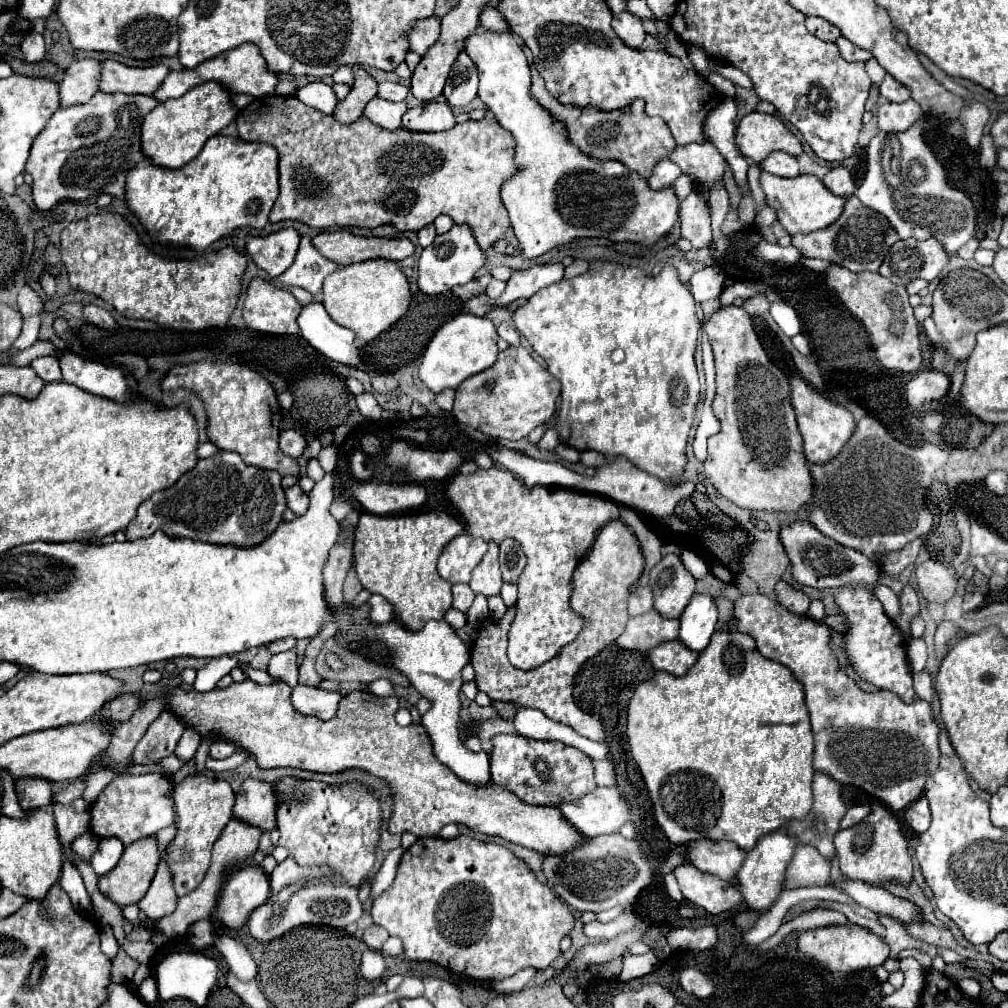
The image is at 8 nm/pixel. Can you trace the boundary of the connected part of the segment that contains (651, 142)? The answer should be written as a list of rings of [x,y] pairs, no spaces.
[[[532,66],[530,96],[534,96],[534,100],[552,114],[552,120],[558,120],[560,124],[564,124],[570,142],[578,146],[586,156],[596,158],[596,160],[618,160],[624,166],[628,166],[632,172],[640,174],[642,178],[648,178],[654,164],[660,162],[662,158],[668,158],[676,148],[670,128],[664,124],[664,120],[650,118],[648,114],[644,114],[642,100],[636,100],[628,108],[628,112],[598,112],[596,108],[584,110],[584,108],[570,106],[570,104],[564,106],[546,90],[544,80],[534,70],[534,66]]]

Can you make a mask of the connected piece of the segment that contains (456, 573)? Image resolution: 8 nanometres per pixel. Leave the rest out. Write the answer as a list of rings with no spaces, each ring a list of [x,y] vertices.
[[[468,534],[456,536],[444,548],[438,560],[440,576],[452,584],[470,582],[472,570],[480,564],[486,550],[488,550],[488,542],[478,536],[468,536]]]

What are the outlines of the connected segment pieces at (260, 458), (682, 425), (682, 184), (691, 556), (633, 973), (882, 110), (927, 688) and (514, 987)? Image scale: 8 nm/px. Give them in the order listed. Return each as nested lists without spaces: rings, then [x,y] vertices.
[[[198,360],[190,364],[178,364],[166,374],[162,380],[162,390],[178,388],[190,390],[202,400],[208,416],[206,434],[220,450],[238,452],[246,464],[278,470],[282,476],[300,474],[298,462],[278,448],[280,404],[272,384],[260,372],[224,360]]]
[[[592,262],[590,270],[586,274],[580,274],[576,278],[570,278],[570,280],[562,278],[560,282],[550,284],[550,286],[542,288],[540,292],[536,292],[520,308],[514,310],[512,318],[514,318],[516,328],[526,336],[526,340],[532,344],[532,348],[546,360],[548,372],[556,380],[560,380],[560,384],[562,384],[556,430],[558,430],[560,440],[566,446],[576,448],[578,452],[596,450],[606,460],[614,460],[616,456],[624,456],[636,468],[658,476],[664,484],[674,484],[682,478],[686,464],[688,464],[688,456],[686,456],[688,434],[690,434],[690,428],[694,424],[696,406],[700,402],[700,382],[698,382],[698,372],[696,372],[696,364],[694,364],[694,352],[698,348],[698,318],[694,312],[692,294],[688,292],[686,284],[678,278],[678,272],[672,264],[666,264],[664,270],[652,278],[652,276],[646,276],[640,268],[624,268],[624,266],[610,264],[610,262]]]
[[[682,174],[676,182],[674,182],[674,192],[676,192],[676,196],[680,198],[680,200],[684,200],[692,190],[694,190],[694,184],[692,184],[692,178],[690,176],[686,176],[686,174]]]
[[[680,546],[680,556],[682,556],[682,562],[684,562],[686,570],[688,570],[694,578],[702,578],[702,576],[708,574],[706,562],[704,562],[698,554],[694,554],[694,550]]]
[[[624,954],[624,968],[622,968],[622,974],[618,976],[618,980],[628,982],[628,980],[634,980],[634,978],[642,978],[642,976],[650,974],[652,968],[656,968],[656,966],[658,966],[656,956],[638,958],[638,956],[632,956],[632,954]]]
[[[906,100],[902,104],[884,102],[878,108],[878,130],[884,134],[902,132],[910,128],[922,114],[922,108],[914,100]]]
[[[918,672],[914,674],[914,688],[916,688],[916,694],[920,698],[924,698],[926,702],[934,702],[934,690],[932,690],[932,674],[928,672]]]
[[[528,968],[528,970],[522,970],[510,978],[504,978],[504,980],[498,980],[498,982],[488,982],[488,986],[500,994],[512,994],[512,992],[520,992],[528,982],[530,978],[534,978],[536,970]]]

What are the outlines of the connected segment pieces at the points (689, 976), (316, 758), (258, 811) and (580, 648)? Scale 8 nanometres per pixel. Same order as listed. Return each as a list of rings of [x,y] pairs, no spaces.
[[[694,968],[682,970],[682,974],[680,974],[680,984],[682,984],[682,988],[684,988],[686,992],[690,992],[690,994],[694,994],[694,996],[698,996],[698,998],[708,998],[708,996],[712,994],[712,990],[714,990],[712,980],[710,980],[706,974],[702,974],[702,972],[694,970]]]
[[[252,680],[234,682],[228,688],[216,688],[208,694],[200,694],[196,690],[182,690],[180,686],[168,688],[162,694],[164,710],[172,712],[176,718],[180,718],[186,726],[192,726],[198,730],[202,738],[218,738],[228,740],[234,746],[242,748],[258,762],[260,768],[300,768],[310,772],[322,772],[322,774],[336,774],[344,770],[364,770],[380,780],[384,780],[392,794],[392,816],[390,816],[390,832],[402,834],[412,832],[420,838],[424,836],[438,836],[440,828],[458,822],[468,826],[474,832],[482,832],[486,836],[500,836],[508,842],[526,846],[530,850],[536,850],[540,854],[566,854],[574,846],[584,840],[580,832],[576,832],[566,820],[560,816],[556,808],[542,808],[542,806],[530,806],[524,804],[512,790],[500,788],[494,782],[488,782],[484,788],[476,788],[470,784],[464,784],[456,774],[450,772],[444,764],[440,764],[432,752],[432,742],[428,732],[422,728],[422,724],[412,726],[398,726],[396,724],[396,712],[398,712],[398,698],[388,696],[380,698],[370,692],[350,692],[346,694],[340,704],[338,712],[332,720],[322,722],[316,716],[304,716],[296,712],[290,704],[290,692],[292,688],[284,682],[272,682],[272,684],[256,684]]]
[[[248,778],[242,782],[240,792],[236,794],[234,816],[258,826],[260,830],[272,830],[276,822],[278,798],[272,782],[262,782]]]
[[[614,520],[610,524],[606,524],[592,550],[588,552],[588,556],[578,564],[578,568],[574,570],[574,592],[572,592],[572,608],[578,608],[578,612],[588,620],[588,626],[580,632],[580,636],[570,642],[568,646],[564,646],[552,660],[548,660],[546,664],[542,664],[540,668],[534,668],[534,670],[518,670],[510,664],[507,656],[508,646],[508,628],[510,628],[510,622],[514,618],[514,608],[508,608],[506,616],[498,622],[494,620],[486,620],[474,646],[472,646],[472,666],[474,666],[474,684],[480,692],[486,692],[492,700],[500,700],[500,702],[514,702],[514,704],[520,704],[520,706],[526,706],[526,708],[536,708],[540,712],[544,712],[550,720],[556,720],[556,722],[562,722],[562,724],[568,724],[572,726],[578,734],[586,736],[586,738],[592,738],[592,740],[604,740],[604,730],[602,730],[602,722],[598,716],[594,714],[588,714],[586,710],[582,710],[578,704],[576,704],[576,678],[578,678],[578,670],[582,664],[586,664],[590,658],[594,658],[596,654],[600,654],[604,648],[616,644],[616,638],[622,634],[626,622],[628,622],[628,610],[626,610],[626,602],[628,602],[628,596],[630,596],[630,586],[638,582],[640,578],[640,572],[644,568],[644,556],[642,556],[642,550],[640,550],[640,544],[636,540],[636,536],[630,532],[630,528],[622,522],[622,520]]]

